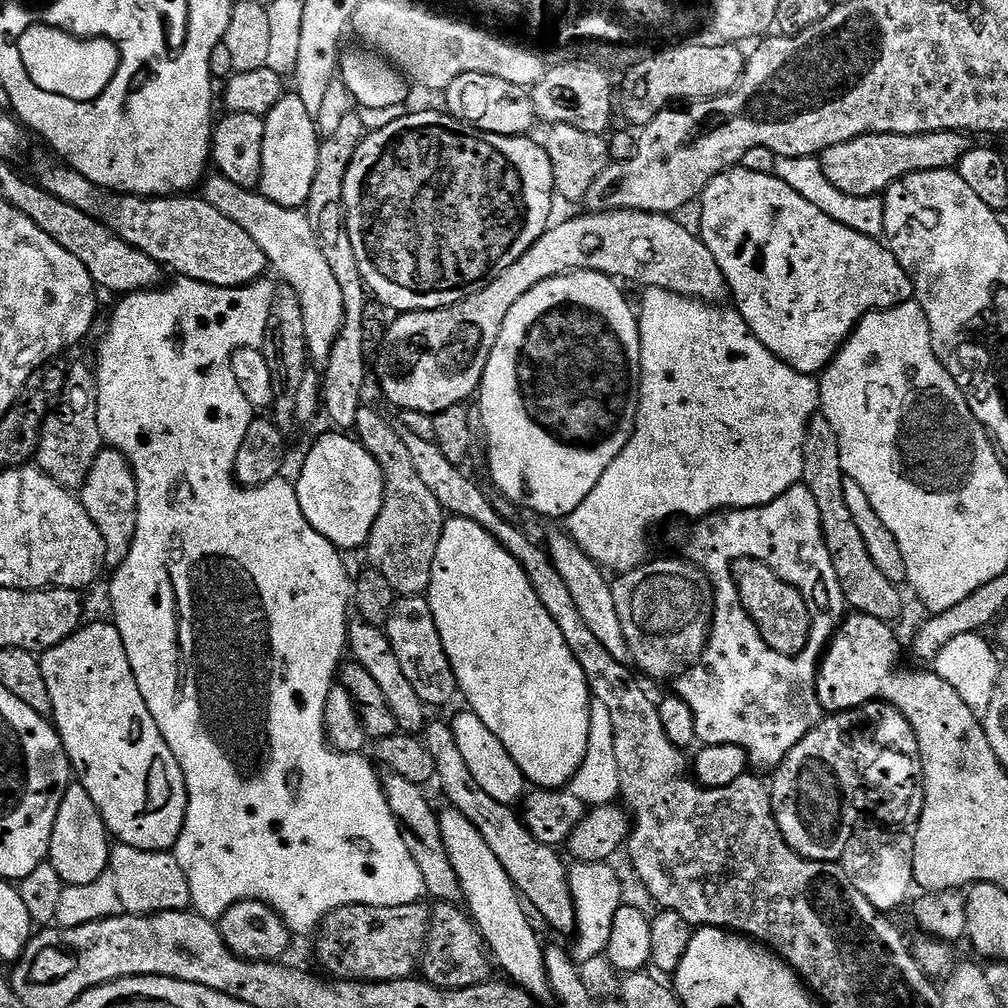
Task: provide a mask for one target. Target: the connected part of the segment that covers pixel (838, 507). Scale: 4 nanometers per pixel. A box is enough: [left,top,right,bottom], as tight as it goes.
[802,414,904,622]

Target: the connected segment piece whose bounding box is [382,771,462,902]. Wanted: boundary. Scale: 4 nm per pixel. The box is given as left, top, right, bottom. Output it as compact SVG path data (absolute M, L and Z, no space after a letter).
M385 771L382 776L382 783L384 785L384 797L386 798L386 802L390 806L390 810L394 814L394 818L396 819L396 823L400 825L403 833L404 833L404 841L406 842L406 850L410 850L410 858L414 858L414 862L418 865L418 871L422 874L422 882L424 883L424 891L430 897L433 896L433 901L436 902L456 902L461 899L461 892L460 892L460 882L456 877L456 874L451 866L451 860L447 855L446 846L442 842L442 838L440 837L440 822L438 819L438 814L436 810L432 810L432 804L430 801L424 797L425 789L421 787L421 785L415 784L414 782L406 782L406 778L402 778L402 774L394 774L390 771Z

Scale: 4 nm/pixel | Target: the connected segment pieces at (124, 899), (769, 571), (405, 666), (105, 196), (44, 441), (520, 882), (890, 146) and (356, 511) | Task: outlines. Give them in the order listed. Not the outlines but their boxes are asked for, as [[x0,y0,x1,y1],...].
[[108,843,192,916],[729,557,814,658],[386,595,457,709],[38,166,270,288],[35,364,105,490],[422,719,576,937],[820,132,970,196],[296,430,384,550]]

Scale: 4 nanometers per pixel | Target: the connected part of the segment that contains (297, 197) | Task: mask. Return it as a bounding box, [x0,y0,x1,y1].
[259,94,322,209]

